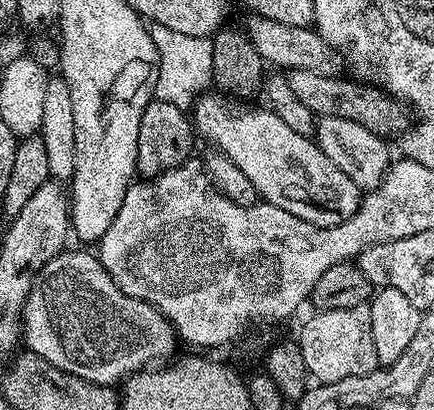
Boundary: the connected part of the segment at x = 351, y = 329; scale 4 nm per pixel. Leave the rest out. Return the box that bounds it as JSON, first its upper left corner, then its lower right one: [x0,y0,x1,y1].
[297,303,379,384]

